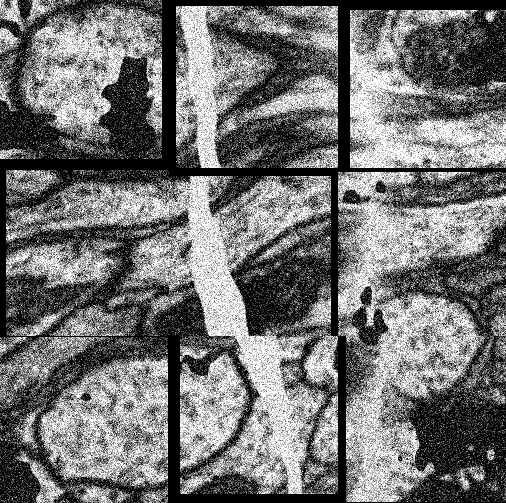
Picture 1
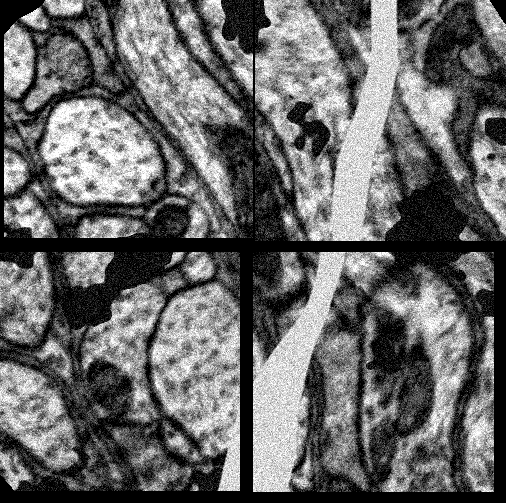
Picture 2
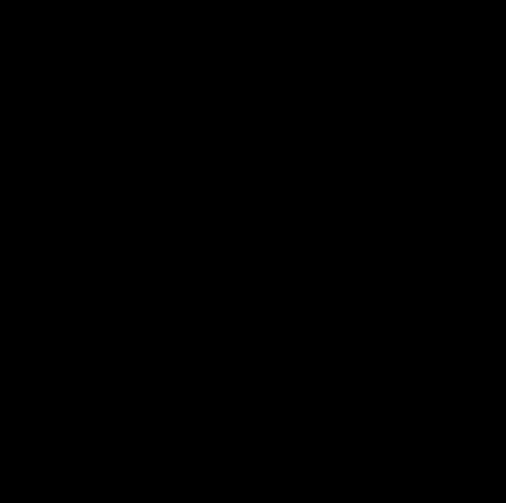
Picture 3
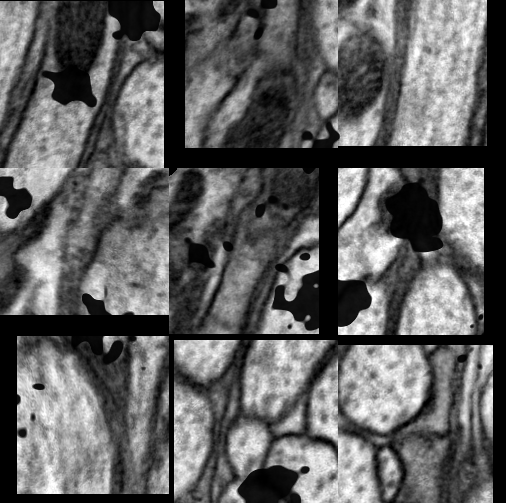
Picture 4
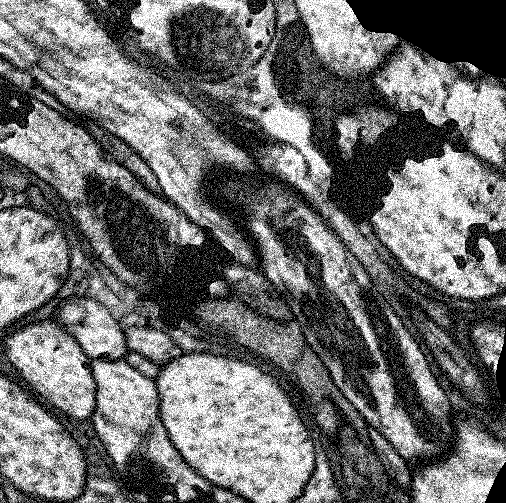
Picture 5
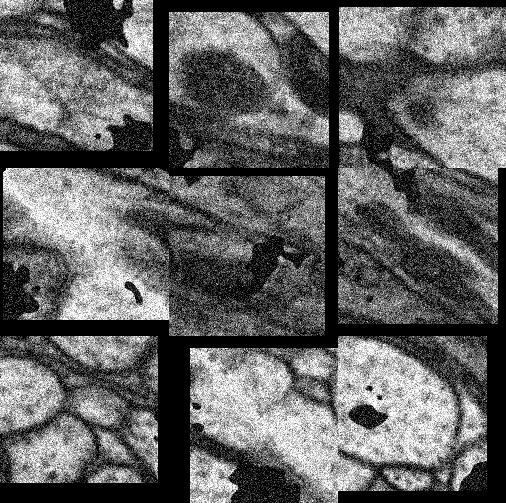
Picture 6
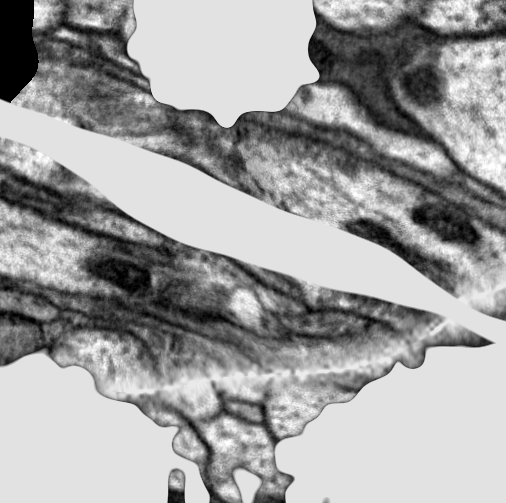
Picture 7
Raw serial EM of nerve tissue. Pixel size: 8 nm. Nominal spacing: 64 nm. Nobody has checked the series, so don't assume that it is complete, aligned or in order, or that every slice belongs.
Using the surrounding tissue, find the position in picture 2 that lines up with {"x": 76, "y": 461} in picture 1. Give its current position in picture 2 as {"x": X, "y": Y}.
{"x": 209, "y": 440}

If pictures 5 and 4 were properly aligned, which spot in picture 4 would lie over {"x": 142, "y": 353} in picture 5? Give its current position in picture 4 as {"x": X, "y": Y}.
{"x": 337, "y": 101}

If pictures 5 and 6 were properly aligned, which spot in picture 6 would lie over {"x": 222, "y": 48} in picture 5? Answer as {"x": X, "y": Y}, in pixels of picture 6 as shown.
{"x": 229, "y": 78}

